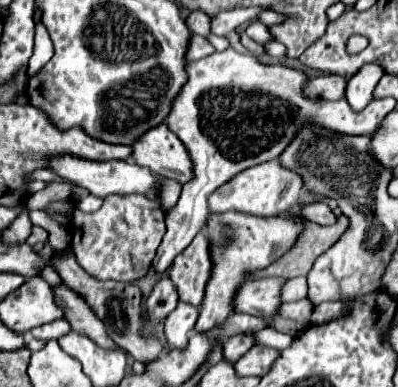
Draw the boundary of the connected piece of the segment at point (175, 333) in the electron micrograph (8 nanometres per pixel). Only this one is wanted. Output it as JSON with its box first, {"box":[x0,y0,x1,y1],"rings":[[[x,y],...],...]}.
{"box":[166,301,198,347],"rings":[[[178,301],[178,307],[166,317],[166,341],[170,347],[184,347],[190,337],[194,323],[198,319],[198,309],[186,301]]]}

